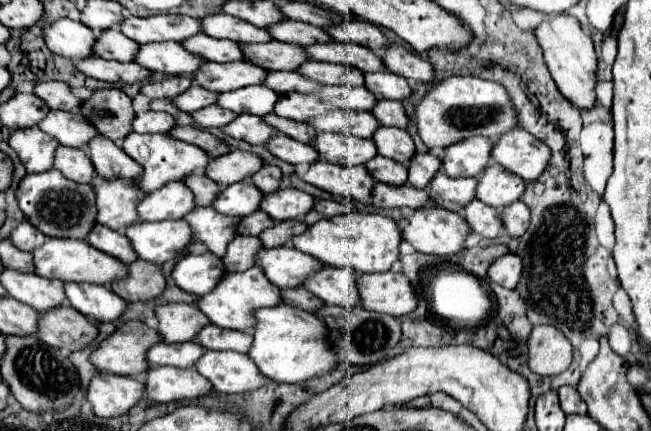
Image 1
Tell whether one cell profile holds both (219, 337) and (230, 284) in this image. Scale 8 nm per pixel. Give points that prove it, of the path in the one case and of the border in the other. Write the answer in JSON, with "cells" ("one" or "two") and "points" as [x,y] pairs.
{"cells":"two","points":[[211,323],[215,324],[216,326],[219,326],[220,328],[227,328],[230,330],[241,330],[242,332],[251,333]]}

